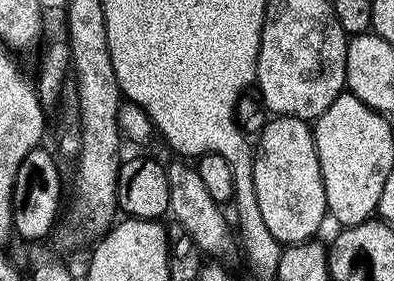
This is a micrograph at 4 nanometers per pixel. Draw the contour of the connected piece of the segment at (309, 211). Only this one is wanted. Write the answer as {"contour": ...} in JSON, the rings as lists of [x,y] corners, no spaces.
{"contour":[[[275,116],[257,134],[259,146],[254,151],[253,184],[257,205],[269,232],[280,244],[294,244],[314,239],[327,214],[327,188],[321,176],[321,164],[312,127],[300,118]]]}

